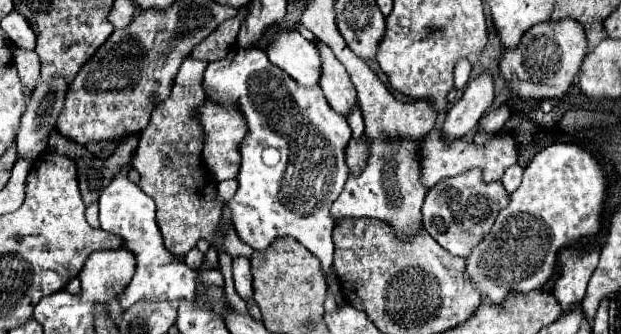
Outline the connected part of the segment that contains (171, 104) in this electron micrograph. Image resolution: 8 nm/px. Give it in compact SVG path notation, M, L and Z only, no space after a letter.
M186 57L174 79L172 93L166 101L152 111L148 127L140 133L138 149L130 165L140 173L138 187L156 201L156 221L164 237L164 247L172 255L186 255L200 239L206 239L216 251L250 257L250 249L238 239L234 227L220 229L224 203L218 201L218 181L204 169L200 157L202 151L202 127L196 121L196 107L204 101L202 79L208 61Z

